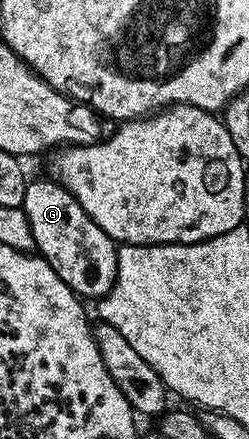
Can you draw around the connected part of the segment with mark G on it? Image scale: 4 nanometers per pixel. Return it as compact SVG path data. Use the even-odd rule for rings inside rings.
M40 178L37 182L29 181L24 193L22 209L26 220L30 220L30 232L35 253L39 257L45 258L50 264L50 268L54 268L54 272L58 272L58 276L62 276L65 284L74 293L79 294L81 299L105 298L110 292L118 272L117 243L113 242L110 236L106 236L106 232L102 232L102 228L98 228L98 224L94 224L94 220L82 208L82 204L78 204L78 200L66 187L61 186L59 181L48 178Z

